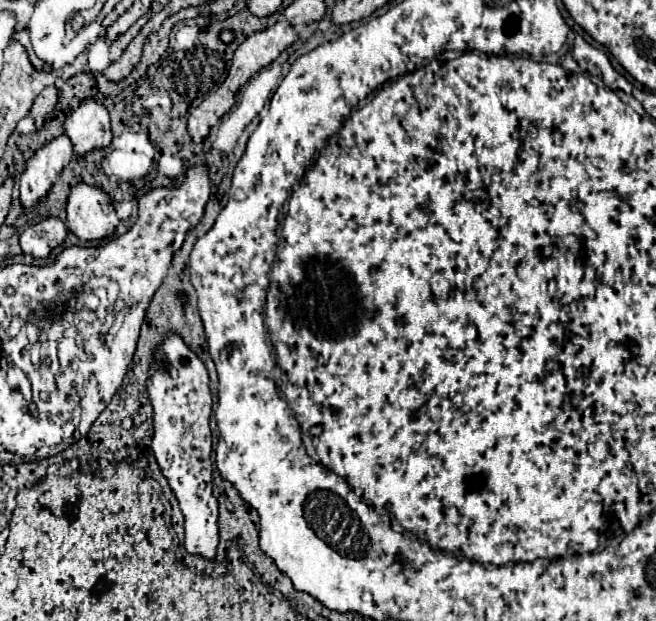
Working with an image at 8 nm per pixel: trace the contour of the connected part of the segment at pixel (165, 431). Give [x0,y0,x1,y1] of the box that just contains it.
[148,333,218,559]

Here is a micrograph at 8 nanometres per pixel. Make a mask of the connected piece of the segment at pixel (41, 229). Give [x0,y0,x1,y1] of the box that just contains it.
[20,217,68,259]

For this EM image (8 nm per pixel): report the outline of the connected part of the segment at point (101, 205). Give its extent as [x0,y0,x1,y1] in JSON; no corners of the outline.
[68,183,118,241]

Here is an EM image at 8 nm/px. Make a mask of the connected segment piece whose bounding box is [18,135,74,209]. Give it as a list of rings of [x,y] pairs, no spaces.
[[[66,135],[56,137],[54,141],[38,149],[36,155],[28,161],[26,171],[18,181],[20,205],[28,209],[34,207],[38,201],[42,201],[72,157],[74,157],[72,143]]]

